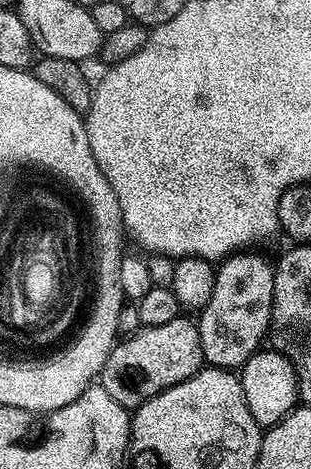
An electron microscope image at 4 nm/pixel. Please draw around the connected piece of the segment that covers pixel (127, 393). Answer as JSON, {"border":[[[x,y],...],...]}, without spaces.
{"border":[[[186,315],[172,319],[172,323],[160,323],[160,327],[142,327],[137,333],[123,336],[112,347],[108,359],[100,374],[100,384],[116,403],[120,403],[127,411],[133,411],[148,399],[160,395],[168,387],[176,387],[176,383],[184,383],[192,375],[203,368],[202,348],[200,347],[200,331],[193,320]]]}

